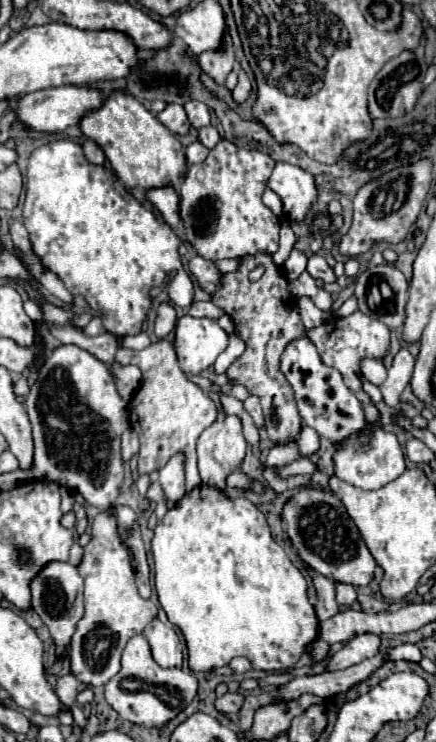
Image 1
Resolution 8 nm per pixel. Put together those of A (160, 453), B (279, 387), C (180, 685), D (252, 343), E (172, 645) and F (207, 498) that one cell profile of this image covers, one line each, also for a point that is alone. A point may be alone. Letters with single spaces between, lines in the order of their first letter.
A
B D
C
E
F

